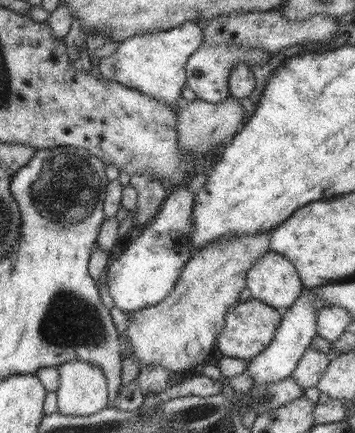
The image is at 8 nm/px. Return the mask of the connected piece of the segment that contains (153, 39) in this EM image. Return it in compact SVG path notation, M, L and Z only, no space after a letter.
M192 20L167 31L132 35L120 42L113 55L100 58L99 73L104 78L118 81L177 109L177 105L183 104L181 91L187 79L187 60L203 44L203 30L199 23Z

